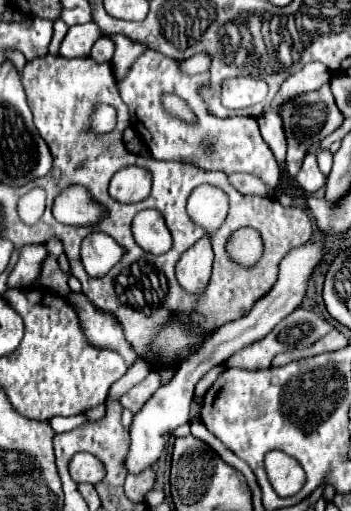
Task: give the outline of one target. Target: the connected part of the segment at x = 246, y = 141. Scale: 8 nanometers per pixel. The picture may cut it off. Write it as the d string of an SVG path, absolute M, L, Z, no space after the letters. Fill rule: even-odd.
M149 49L147 55L141 55L139 63L131 67L131 75L123 79L123 83L119 83L119 93L129 107L131 127L147 143L151 157L195 163L195 167L199 169L209 169L209 161L221 161L223 173L251 173L269 187L275 187L279 183L279 165L259 133L257 119L243 115L219 119L213 113L209 113L207 103L199 95L199 85L207 83L209 83L207 73L201 75L181 73L179 63L175 59L169 59L159 51ZM165 93L181 97L197 117L197 123L183 123L181 119L171 117L161 103L161 95Z

